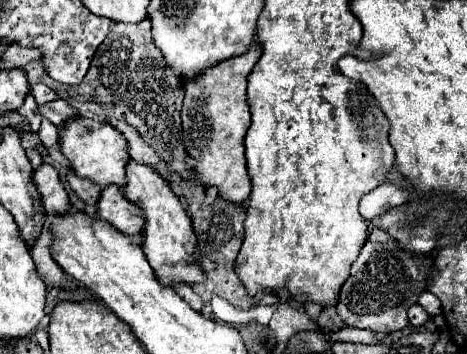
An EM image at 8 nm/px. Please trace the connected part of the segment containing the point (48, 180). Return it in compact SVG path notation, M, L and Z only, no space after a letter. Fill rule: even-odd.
M41 164L39 170L33 174L35 186L41 196L41 206L45 210L45 216L65 216L71 212L71 202L69 196L59 180L59 174L53 166Z

